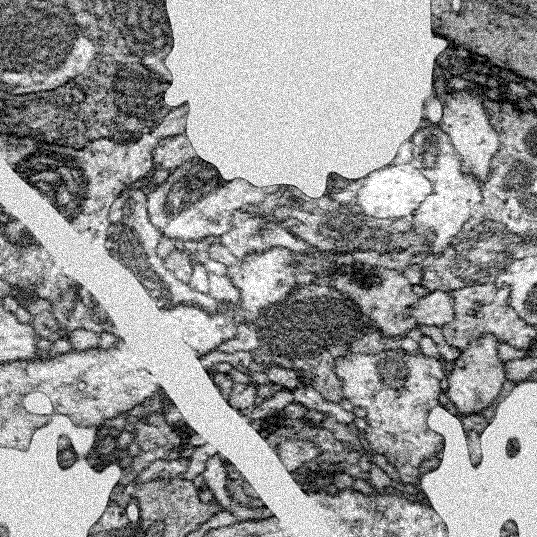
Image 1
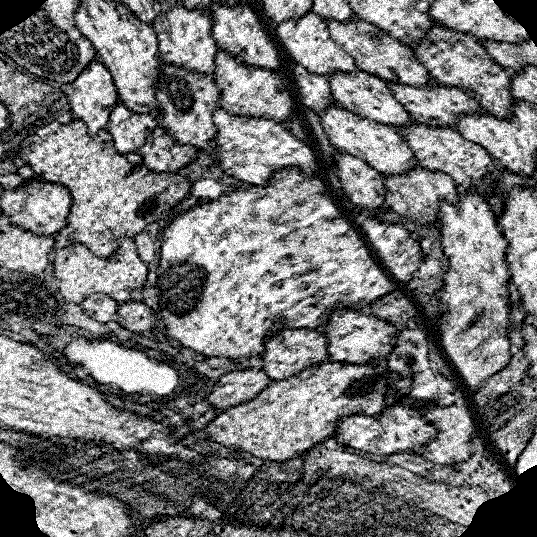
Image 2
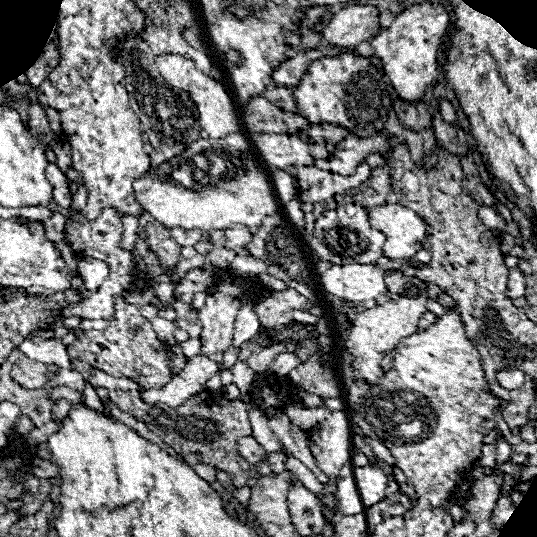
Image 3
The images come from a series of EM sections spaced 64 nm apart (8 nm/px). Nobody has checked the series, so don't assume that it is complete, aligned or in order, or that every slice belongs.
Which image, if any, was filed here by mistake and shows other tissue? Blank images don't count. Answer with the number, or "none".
2

